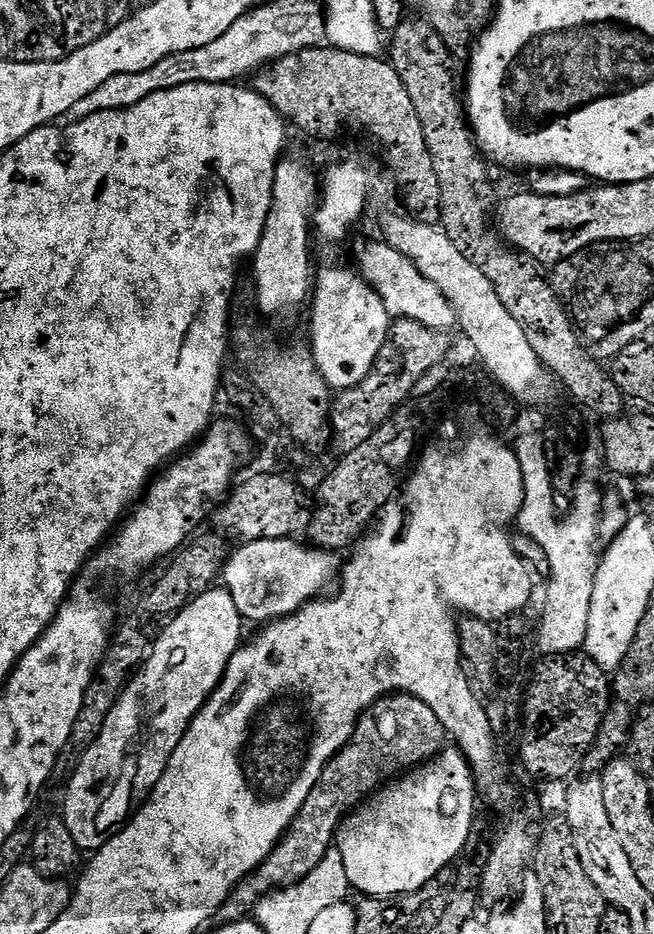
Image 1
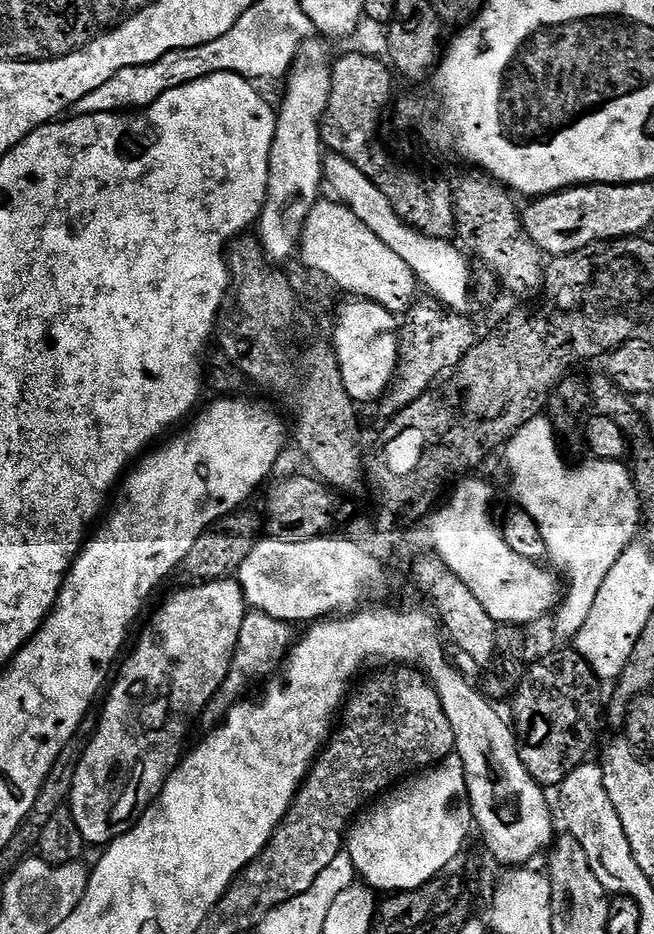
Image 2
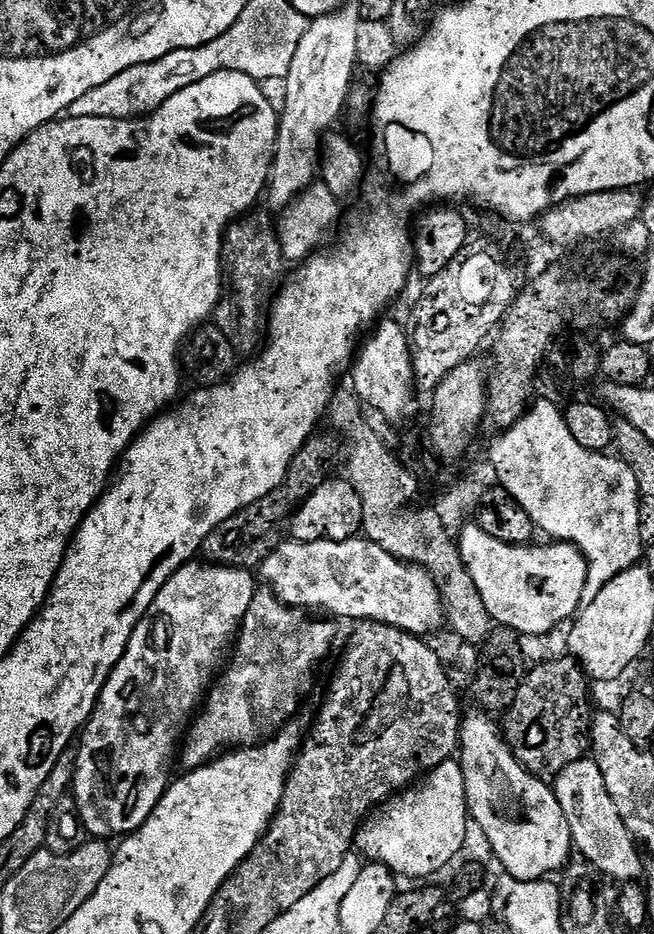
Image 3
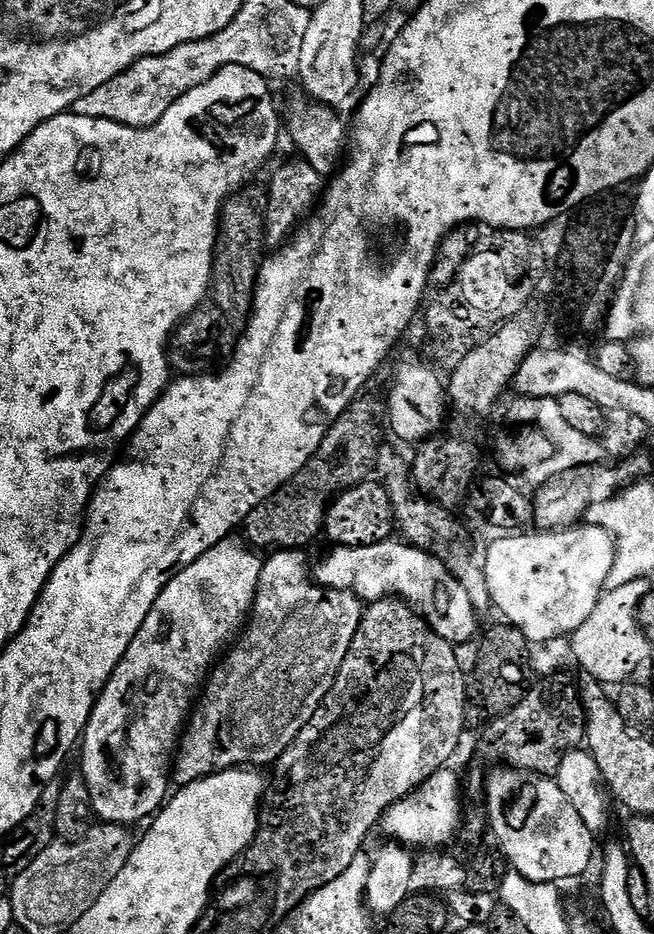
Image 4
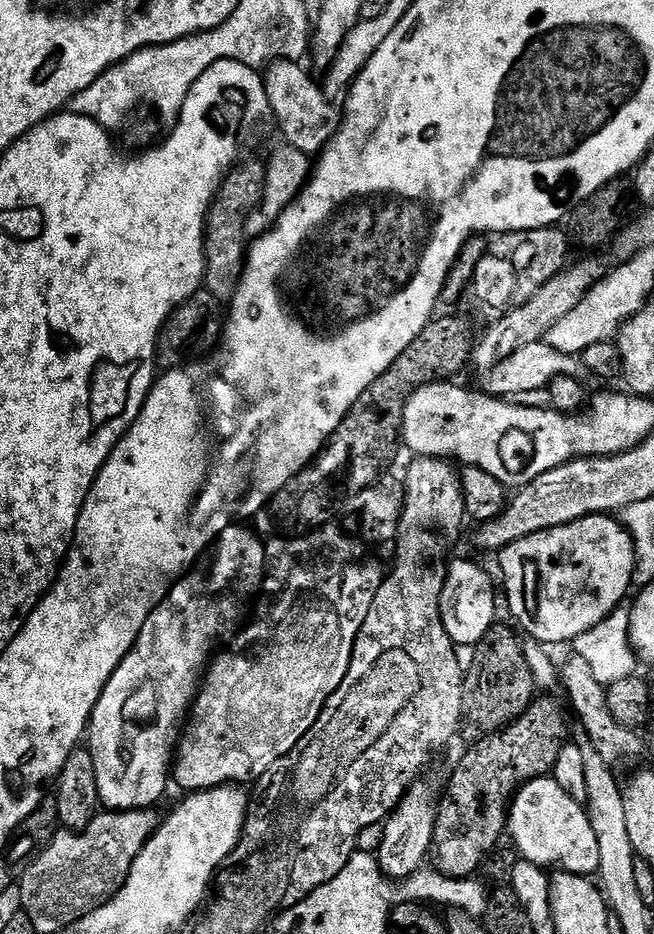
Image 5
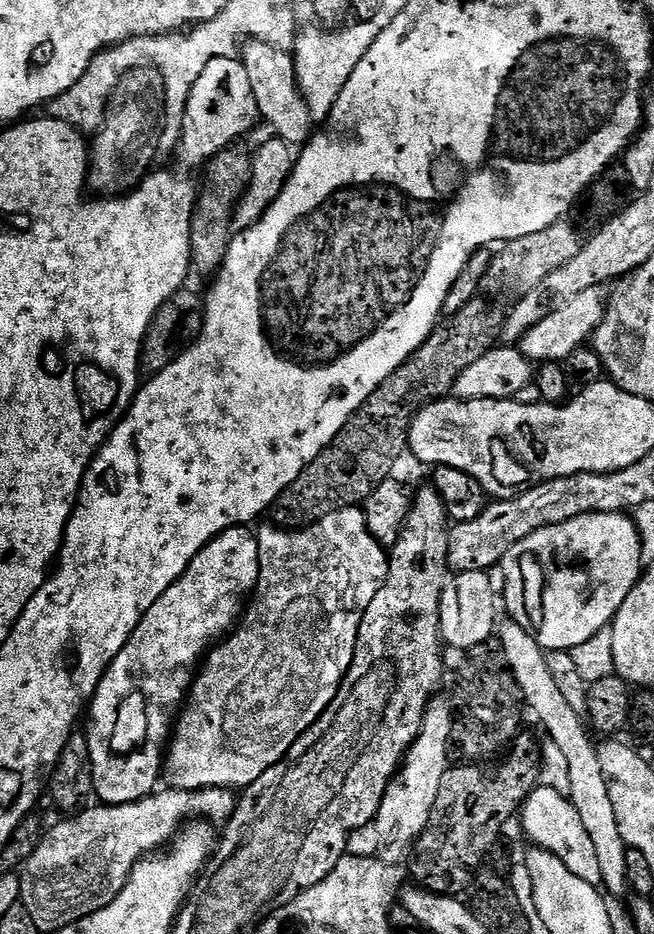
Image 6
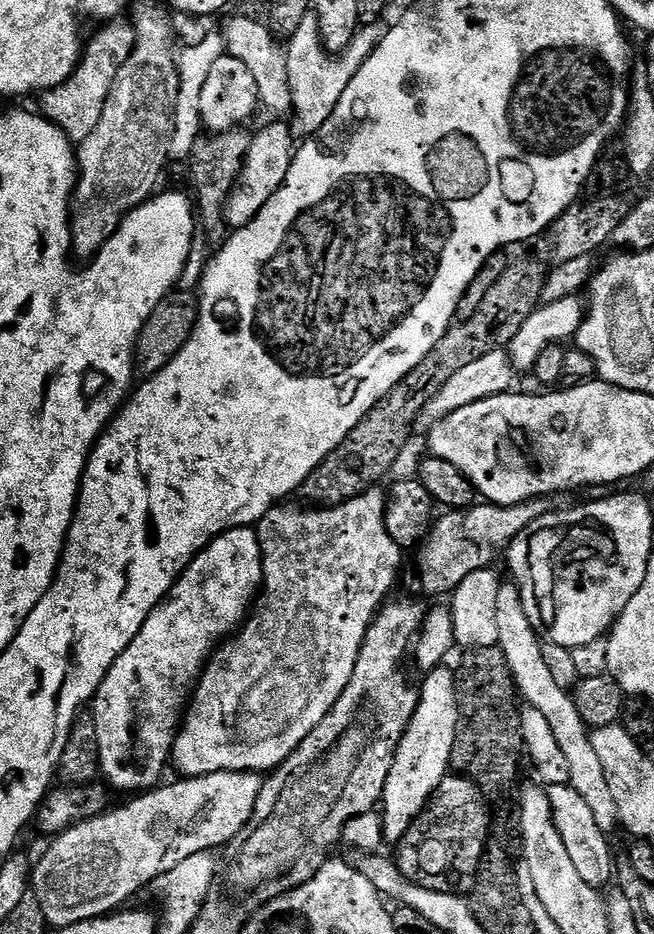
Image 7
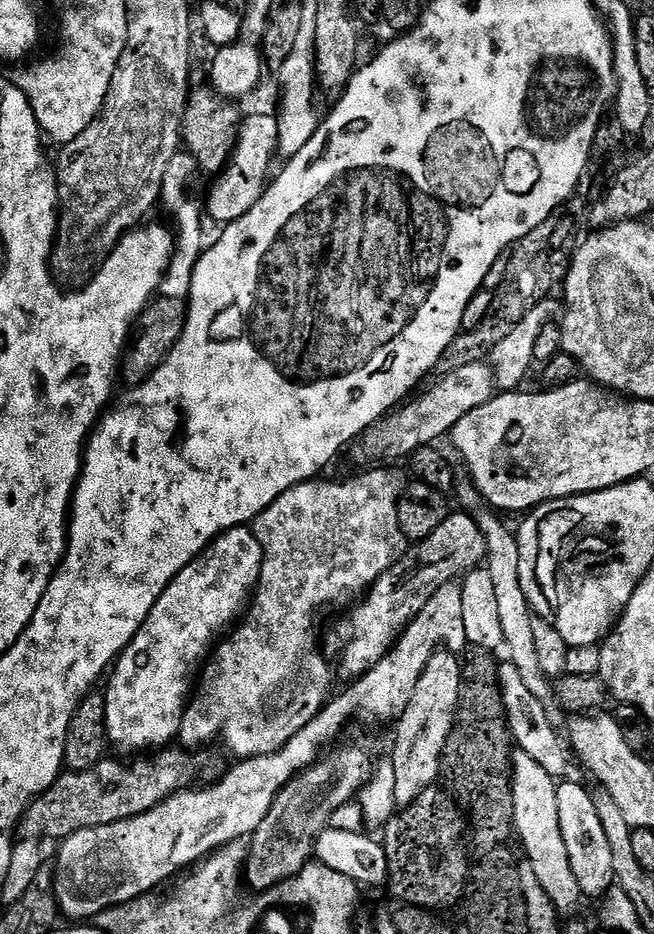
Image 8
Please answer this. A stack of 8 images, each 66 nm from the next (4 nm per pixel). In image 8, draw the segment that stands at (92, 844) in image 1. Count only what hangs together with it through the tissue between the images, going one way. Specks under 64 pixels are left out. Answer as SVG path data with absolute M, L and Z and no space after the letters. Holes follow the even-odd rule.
M241 526L217 536L168 583L158 602L150 610L146 622L128 647L120 653L107 677L108 692L103 693L103 698L106 702L108 743L121 752L121 757L132 758L137 754L147 753L144 752L147 748L163 749L179 737L184 709L193 695L202 665L209 659L214 641L223 637L249 607L256 585L260 583L261 570L262 546L258 546L258 538L251 527Z

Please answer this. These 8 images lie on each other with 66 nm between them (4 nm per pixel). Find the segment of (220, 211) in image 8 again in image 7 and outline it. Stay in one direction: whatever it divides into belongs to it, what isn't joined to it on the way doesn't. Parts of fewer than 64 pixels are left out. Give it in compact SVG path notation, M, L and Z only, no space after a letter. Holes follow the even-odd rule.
M268 124L260 133L252 136L252 145L244 163L240 179L228 198L228 205L224 208L224 224L235 230L246 226L274 198L274 194L286 182L286 174L292 165L294 155L294 132L284 124Z

